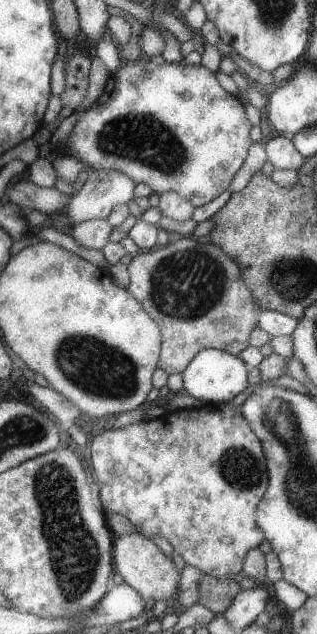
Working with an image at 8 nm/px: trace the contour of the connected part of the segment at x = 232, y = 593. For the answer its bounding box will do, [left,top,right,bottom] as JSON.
[198,574,239,613]

